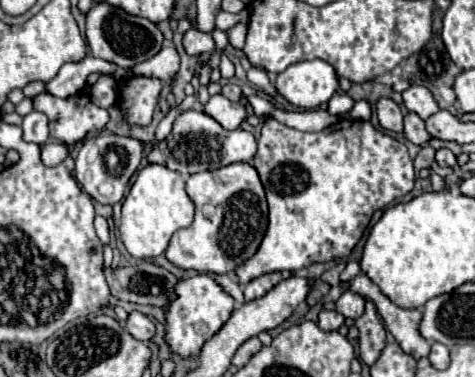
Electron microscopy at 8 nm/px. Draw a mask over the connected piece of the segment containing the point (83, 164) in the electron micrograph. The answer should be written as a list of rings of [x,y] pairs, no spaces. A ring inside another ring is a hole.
[[[100,134],[100,136],[84,140],[84,144],[82,144],[82,148],[80,148],[78,156],[76,156],[74,176],[76,176],[78,184],[82,186],[82,190],[86,194],[90,194],[94,200],[98,200],[102,204],[116,204],[116,202],[120,202],[124,198],[128,180],[136,172],[136,168],[140,164],[140,158],[142,158],[142,144],[138,140],[116,136],[116,134]],[[108,148],[122,148],[124,154],[126,154],[126,164],[124,164],[120,174],[108,172],[108,166],[106,166],[106,160],[104,160],[104,154],[108,152]]]

